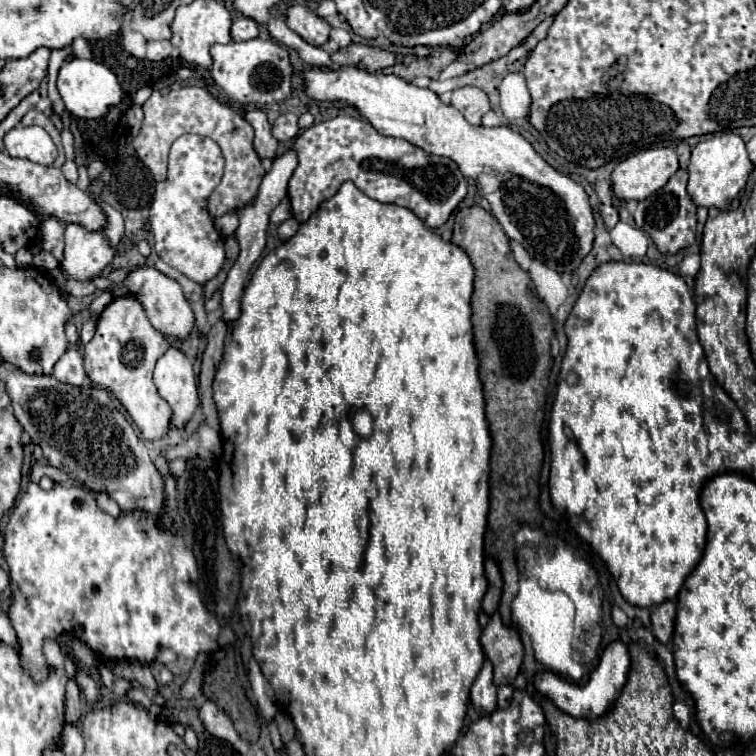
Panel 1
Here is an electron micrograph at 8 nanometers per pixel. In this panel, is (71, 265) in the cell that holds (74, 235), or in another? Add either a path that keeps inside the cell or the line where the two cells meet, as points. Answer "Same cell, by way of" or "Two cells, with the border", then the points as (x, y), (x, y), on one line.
Same cell, by way of (77, 250)

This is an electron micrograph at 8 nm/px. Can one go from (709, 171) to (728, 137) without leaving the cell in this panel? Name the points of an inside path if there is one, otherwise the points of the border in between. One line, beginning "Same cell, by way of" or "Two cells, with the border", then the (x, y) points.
Same cell, by way of (728, 151)

